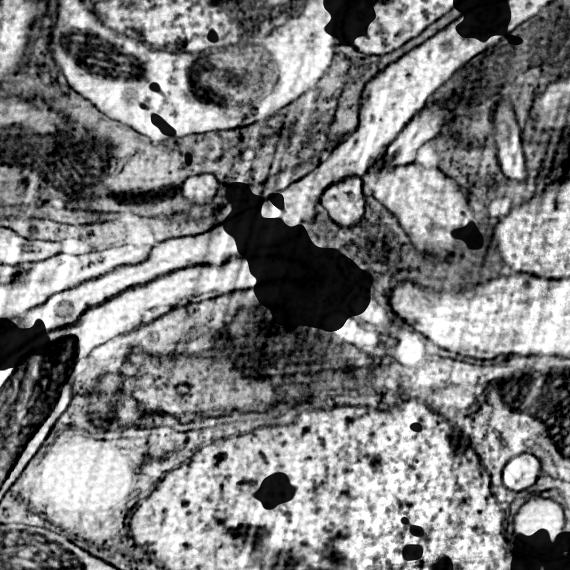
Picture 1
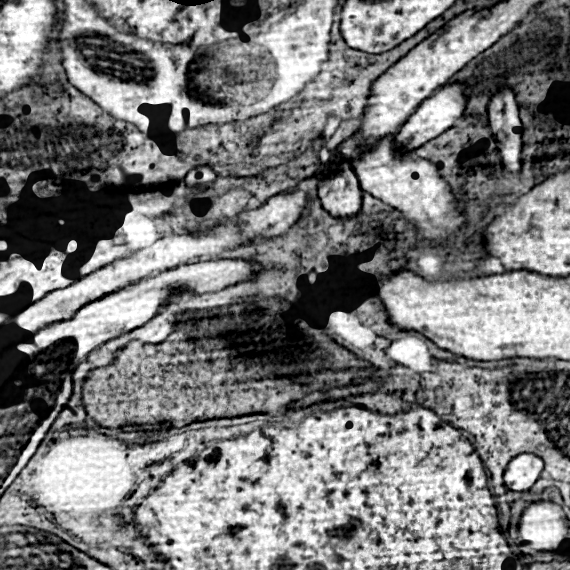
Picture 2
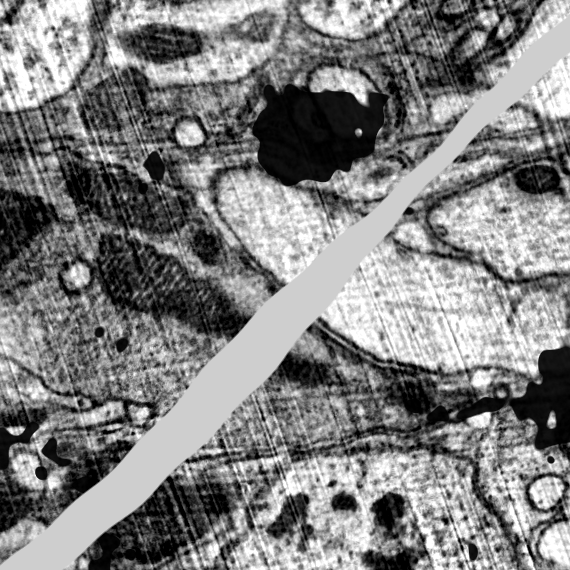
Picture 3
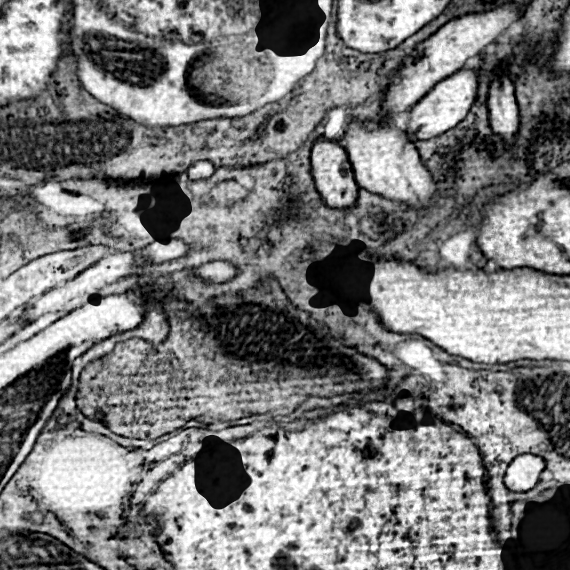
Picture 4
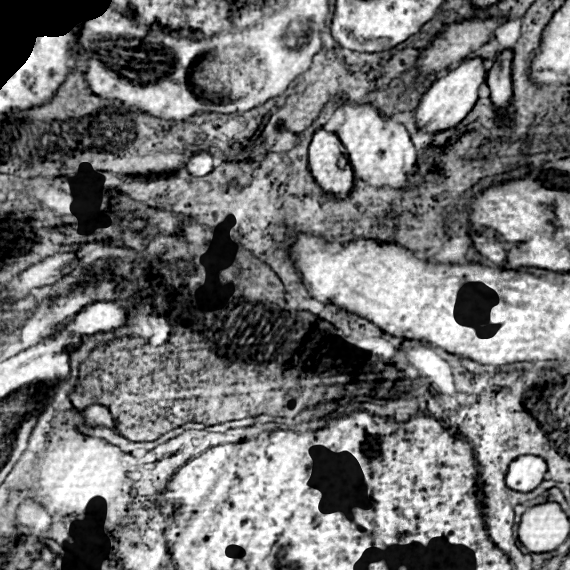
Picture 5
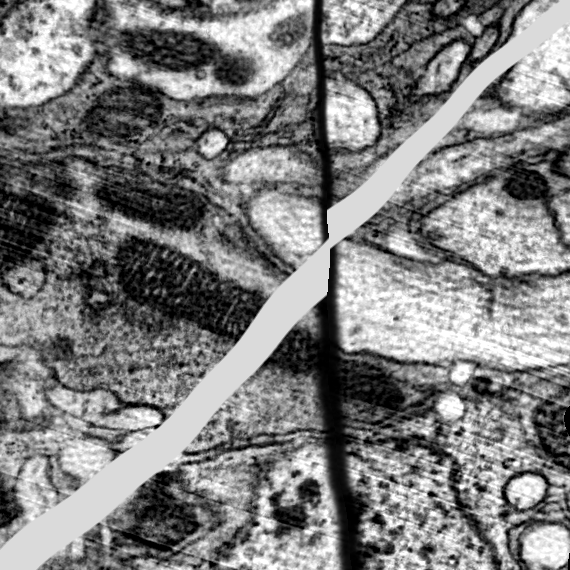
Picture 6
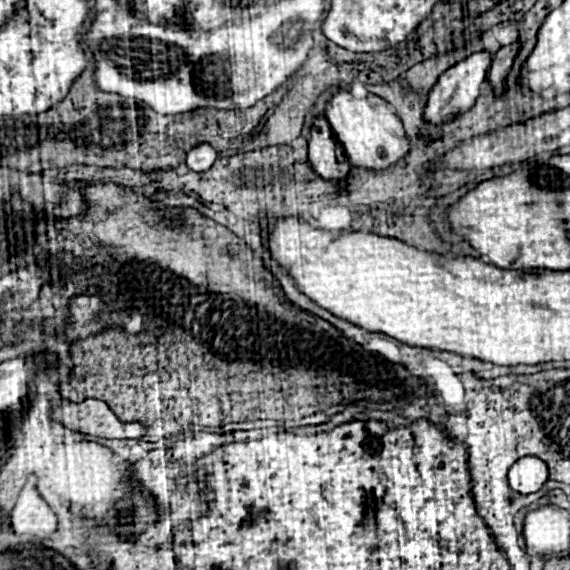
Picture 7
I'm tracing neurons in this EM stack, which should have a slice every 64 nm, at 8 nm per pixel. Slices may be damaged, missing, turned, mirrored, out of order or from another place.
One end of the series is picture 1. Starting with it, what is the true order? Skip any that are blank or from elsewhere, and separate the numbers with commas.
1, 2, 4, 5, 7, 6, 3

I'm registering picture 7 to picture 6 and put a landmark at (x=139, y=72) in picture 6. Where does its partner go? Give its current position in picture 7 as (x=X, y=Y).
(x=133, y=81)

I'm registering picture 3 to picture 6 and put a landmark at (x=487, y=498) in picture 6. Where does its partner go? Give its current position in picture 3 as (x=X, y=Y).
(x=508, y=497)

